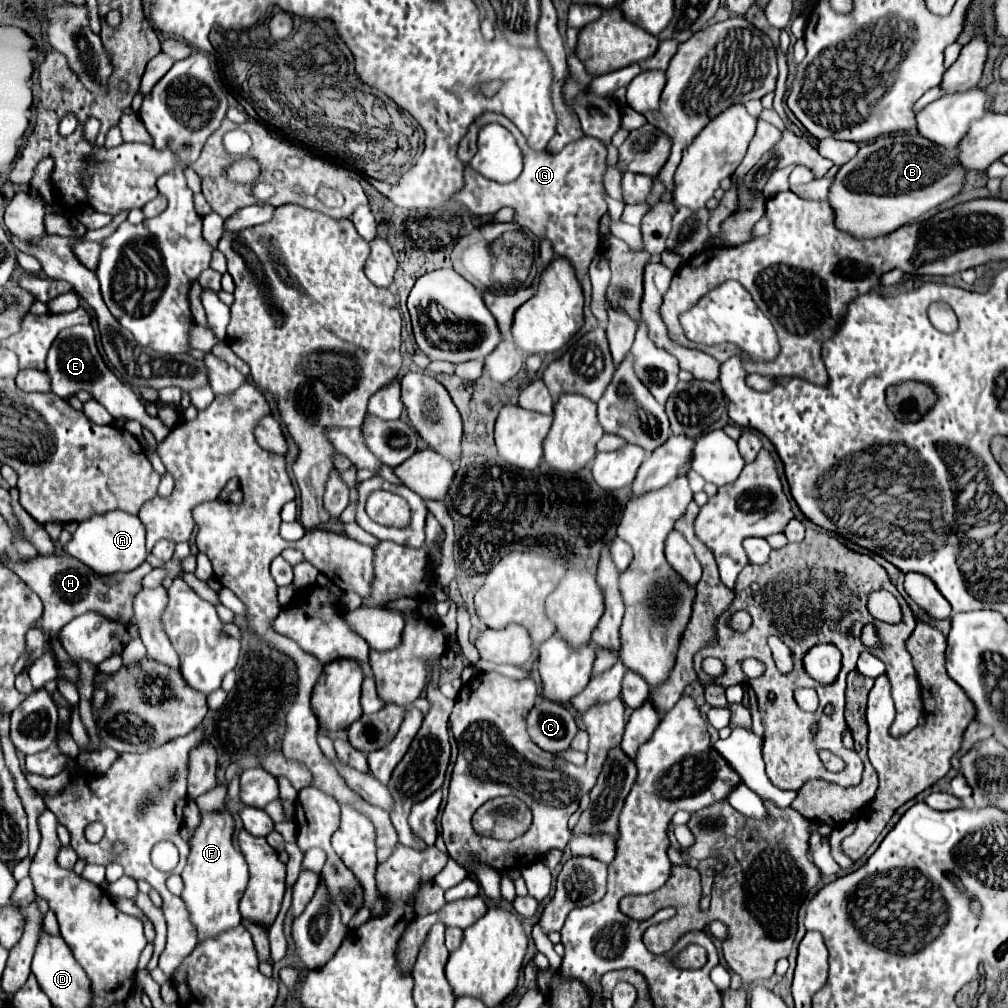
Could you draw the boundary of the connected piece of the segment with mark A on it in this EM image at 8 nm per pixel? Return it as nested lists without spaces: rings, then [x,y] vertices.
[[[116,509],[80,521],[78,529],[72,533],[72,539],[66,545],[62,545],[62,549],[68,555],[82,561],[92,571],[96,571],[98,575],[112,575],[120,571],[132,571],[146,559],[144,535],[146,535],[144,525],[136,515]]]

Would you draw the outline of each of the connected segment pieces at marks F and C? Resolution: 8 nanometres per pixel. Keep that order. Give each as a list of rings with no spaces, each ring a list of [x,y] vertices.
[[[226,809],[220,813],[204,813],[202,823],[190,841],[188,863],[182,871],[184,889],[180,897],[190,911],[192,925],[198,931],[198,943],[216,939],[224,931],[230,931],[242,923],[238,903],[248,883],[248,865],[244,855],[232,845],[232,831],[234,819]]]
[[[540,699],[526,715],[526,731],[540,749],[554,753],[570,747],[578,725],[560,703]]]

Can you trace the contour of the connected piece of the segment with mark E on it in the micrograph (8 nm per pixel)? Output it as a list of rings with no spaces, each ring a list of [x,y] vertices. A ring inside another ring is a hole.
[[[78,325],[78,327],[70,327],[66,331],[62,331],[62,335],[58,335],[58,339],[52,343],[48,359],[46,359],[46,373],[50,377],[50,387],[52,393],[56,393],[62,399],[68,399],[70,395],[78,393],[80,389],[88,391],[100,405],[104,405],[108,409],[108,413],[114,419],[136,419],[140,421],[146,429],[150,429],[156,437],[156,441],[160,443],[166,435],[168,435],[168,427],[158,419],[158,417],[150,417],[144,409],[144,403],[136,397],[136,393],[132,391],[130,385],[122,383],[104,363],[102,355],[96,349],[96,339],[94,339],[94,329],[92,325]]]

